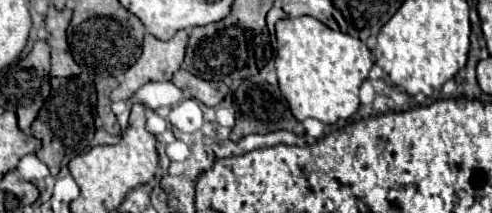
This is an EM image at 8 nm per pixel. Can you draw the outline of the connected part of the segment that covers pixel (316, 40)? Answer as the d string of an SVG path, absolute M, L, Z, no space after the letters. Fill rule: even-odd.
M311 16L283 18L277 22L275 30L277 30L275 68L277 68L279 88L287 100L293 116L299 122L303 122L305 118L315 118L323 124L335 124L337 120L347 120L349 116L353 116L361 104L359 102L359 88L367 80L369 70L373 66L373 56L371 56L369 48L361 40L357 40L349 34L343 34L343 32L335 32Z

